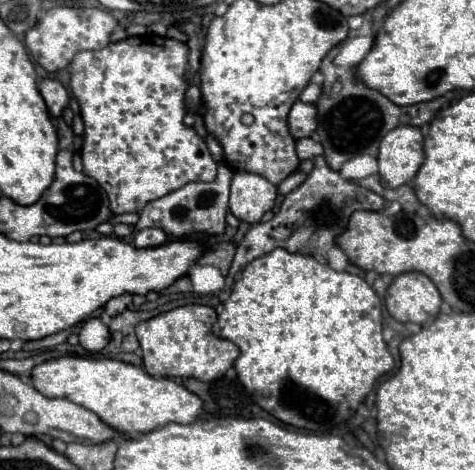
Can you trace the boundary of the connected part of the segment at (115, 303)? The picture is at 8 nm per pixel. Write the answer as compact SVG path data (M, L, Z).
M118 295L118 297L112 297L108 303L106 303L106 307L104 307L104 311L110 315L110 317L116 317L118 313L122 313L128 305L132 303L132 295Z

